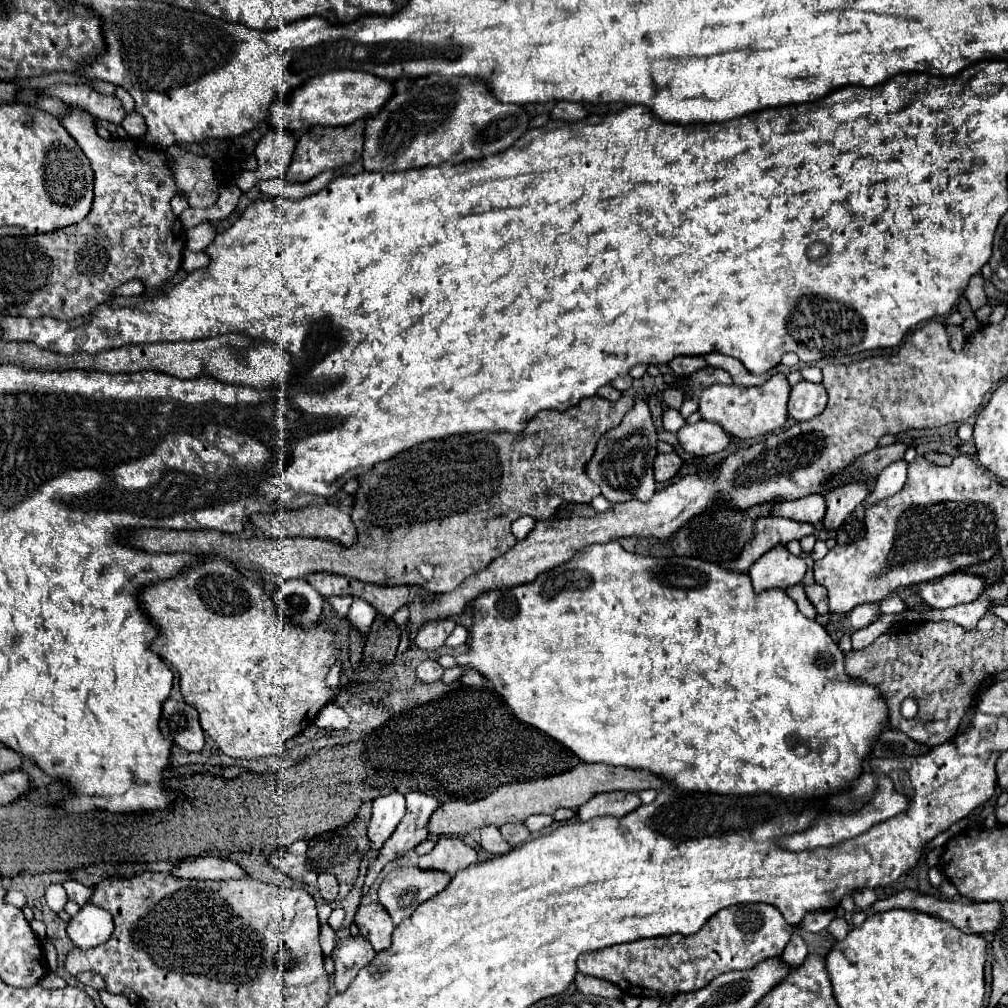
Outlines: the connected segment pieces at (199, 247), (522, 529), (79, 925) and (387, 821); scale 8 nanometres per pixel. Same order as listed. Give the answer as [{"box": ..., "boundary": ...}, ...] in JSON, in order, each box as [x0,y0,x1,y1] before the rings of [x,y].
[{"box":[187,221,215,251],"boundary":[[[203,221],[197,227],[187,231],[187,249],[189,251],[203,251],[209,241],[213,241],[215,237],[215,225],[213,221]]]},{"box":[511,517,535,539],"boundary":[[[519,517],[517,521],[513,521],[511,531],[513,531],[513,535],[517,539],[523,539],[533,529],[533,525],[535,525],[535,519],[533,517]]]},{"box":[67,905,113,949],"boundary":[[[85,905],[71,917],[67,925],[67,935],[77,949],[91,949],[105,943],[113,933],[111,913],[95,905]]]},{"box":[369,793,405,849],"boundary":[[[401,793],[383,795],[373,801],[373,817],[369,823],[369,839],[373,843],[373,849],[383,847],[383,843],[391,837],[403,815],[405,815],[405,797]]]}]

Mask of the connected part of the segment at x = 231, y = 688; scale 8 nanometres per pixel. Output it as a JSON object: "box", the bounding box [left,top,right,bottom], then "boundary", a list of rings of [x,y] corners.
{"box":[141,559,343,757],"boundary":[[[213,559],[213,561],[207,561],[199,567],[191,567],[189,571],[185,571],[181,577],[175,577],[173,581],[163,581],[163,583],[157,583],[157,585],[149,585],[147,591],[141,593],[141,603],[143,603],[143,609],[149,613],[149,617],[153,619],[155,625],[159,625],[161,629],[161,637],[155,639],[153,643],[153,651],[157,651],[163,659],[167,659],[167,662],[173,669],[179,671],[181,675],[181,681],[179,681],[179,687],[181,687],[181,695],[183,699],[193,705],[199,713],[199,721],[201,721],[201,727],[203,731],[207,731],[207,735],[217,743],[217,747],[229,755],[229,757],[261,757],[261,755],[275,755],[279,753],[285,743],[303,733],[319,715],[319,711],[337,699],[337,695],[343,691],[335,691],[335,689],[329,689],[327,683],[325,683],[325,677],[331,669],[331,665],[339,659],[341,655],[341,645],[339,645],[339,633],[335,633],[335,629],[331,629],[331,625],[323,619],[319,621],[317,625],[313,627],[303,627],[303,625],[293,625],[293,623],[287,623],[279,613],[277,613],[277,605],[273,603],[273,595],[267,593],[263,589],[263,585],[259,581],[253,581],[253,579],[247,579],[245,575],[241,575],[229,561],[225,559]]]}

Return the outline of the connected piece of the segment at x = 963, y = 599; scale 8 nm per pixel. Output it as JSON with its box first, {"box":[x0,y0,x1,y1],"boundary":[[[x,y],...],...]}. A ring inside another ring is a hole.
{"box":[911,573,985,609],"boundary":[[[951,573],[933,581],[921,581],[911,589],[933,609],[949,609],[961,603],[971,603],[985,591],[985,579],[973,573]]]}

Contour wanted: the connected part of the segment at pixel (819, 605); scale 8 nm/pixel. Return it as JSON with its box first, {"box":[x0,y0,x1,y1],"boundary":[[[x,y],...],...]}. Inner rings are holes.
{"box":[805,583,829,615],"boundary":[[[813,583],[813,585],[805,585],[805,593],[807,593],[807,597],[811,599],[811,603],[815,605],[815,609],[817,609],[817,613],[819,613],[819,615],[829,613],[825,587],[821,587],[821,585],[817,585],[817,583]]]}

